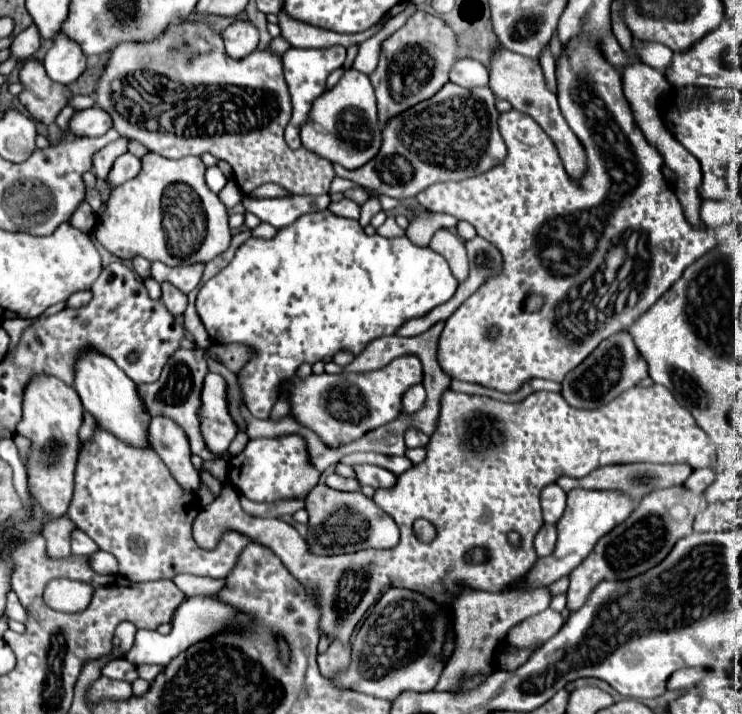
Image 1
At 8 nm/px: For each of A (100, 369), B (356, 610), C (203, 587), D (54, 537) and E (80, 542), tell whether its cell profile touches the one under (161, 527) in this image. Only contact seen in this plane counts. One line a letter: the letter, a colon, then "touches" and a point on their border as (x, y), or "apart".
A: touches (121, 440)
B: touches (220, 537)
C: touches (199, 575)
D: touches (73, 521)
E: touches (90, 538)

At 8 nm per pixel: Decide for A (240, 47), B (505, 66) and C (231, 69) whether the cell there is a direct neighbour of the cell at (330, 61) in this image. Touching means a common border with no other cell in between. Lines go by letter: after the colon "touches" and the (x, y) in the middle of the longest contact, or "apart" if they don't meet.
A: apart
B: apart
C: touches (291, 108)

